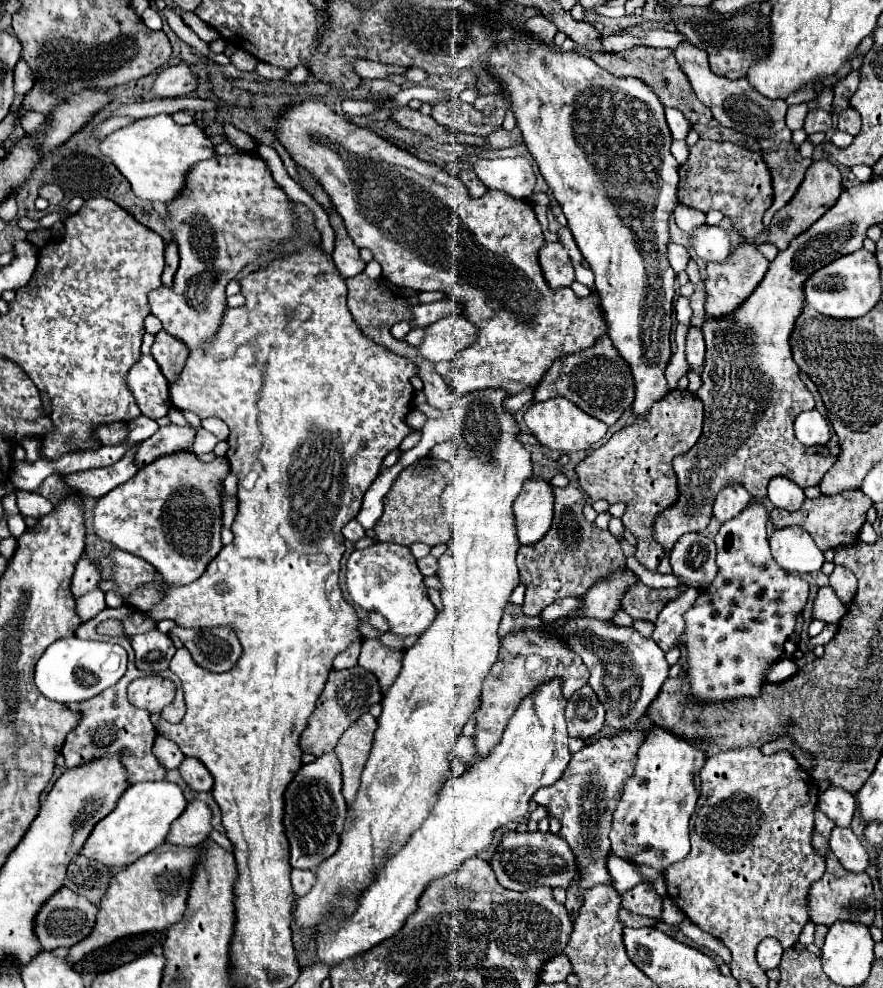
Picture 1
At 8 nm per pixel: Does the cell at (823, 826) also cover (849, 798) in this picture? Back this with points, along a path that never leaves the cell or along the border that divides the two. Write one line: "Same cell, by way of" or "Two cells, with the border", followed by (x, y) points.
Two cells, with the border (818, 808), (836, 826)

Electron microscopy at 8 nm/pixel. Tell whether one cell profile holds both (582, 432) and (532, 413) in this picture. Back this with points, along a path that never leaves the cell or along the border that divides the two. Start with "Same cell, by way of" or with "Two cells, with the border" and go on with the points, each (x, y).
Same cell, by way of (568, 434), (556, 428)

